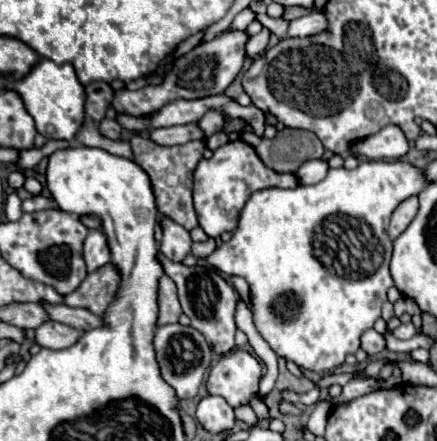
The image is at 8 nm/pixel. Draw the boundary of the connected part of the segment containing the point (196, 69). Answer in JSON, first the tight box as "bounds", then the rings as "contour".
{"bounds":[112,28,250,116],"contour":[[[228,28],[220,36],[202,42],[196,48],[192,48],[188,54],[180,56],[172,64],[172,68],[164,74],[164,80],[160,84],[148,84],[140,90],[116,90],[112,106],[116,108],[116,112],[128,112],[140,116],[140,114],[150,114],[178,98],[206,98],[206,96],[222,94],[242,70],[248,40],[250,36],[244,30]]]}

